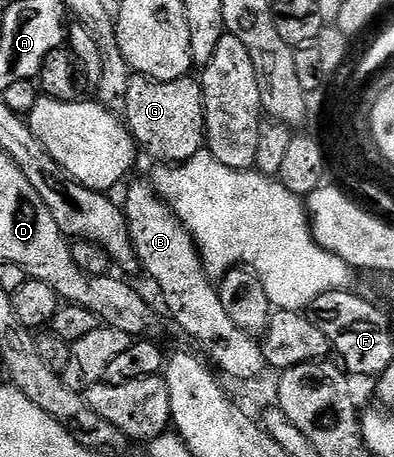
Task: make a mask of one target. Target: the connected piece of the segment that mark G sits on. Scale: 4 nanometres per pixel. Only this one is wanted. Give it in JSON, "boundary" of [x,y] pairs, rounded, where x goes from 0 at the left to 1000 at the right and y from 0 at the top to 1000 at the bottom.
{"boundary":[[[358,164],[332,166],[325,182],[322,239],[315,271],[343,311],[401,357],[449,365],[464,352],[515,333],[525,315],[520,234],[513,228],[513,188],[490,166],[452,177],[386,177]]]}

